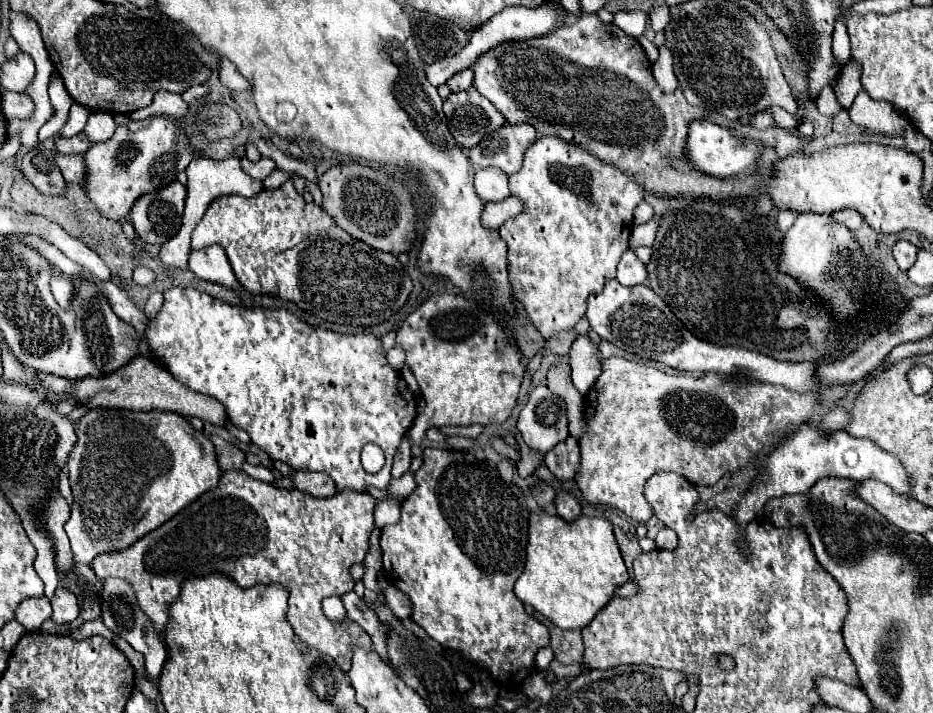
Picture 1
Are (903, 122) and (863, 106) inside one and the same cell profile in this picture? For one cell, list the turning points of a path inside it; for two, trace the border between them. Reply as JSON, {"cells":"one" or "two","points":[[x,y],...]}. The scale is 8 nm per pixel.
{"cells":"one","points":[[873,109]]}

